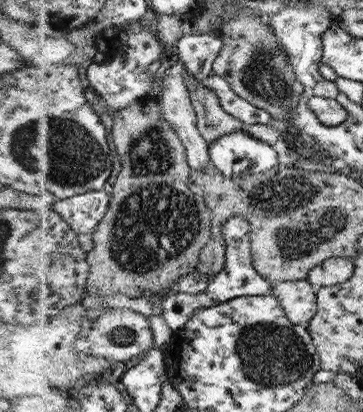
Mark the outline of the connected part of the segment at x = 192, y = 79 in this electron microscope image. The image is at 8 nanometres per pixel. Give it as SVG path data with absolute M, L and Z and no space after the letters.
M187 65L185 77L198 114L199 129L202 136L211 145L224 136L245 128L245 122L242 122L241 118L228 113L213 88L206 86L195 74L192 74Z

